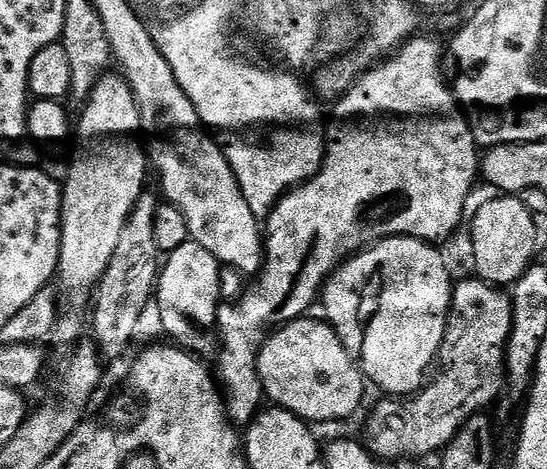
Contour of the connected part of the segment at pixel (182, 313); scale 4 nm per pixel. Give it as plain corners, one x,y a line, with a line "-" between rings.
191,239
169,252
161,266
154,293
158,315
163,329
183,350
201,353
208,345
208,337
202,330
210,331
216,326
217,313
222,303
219,273
221,266
212,253

